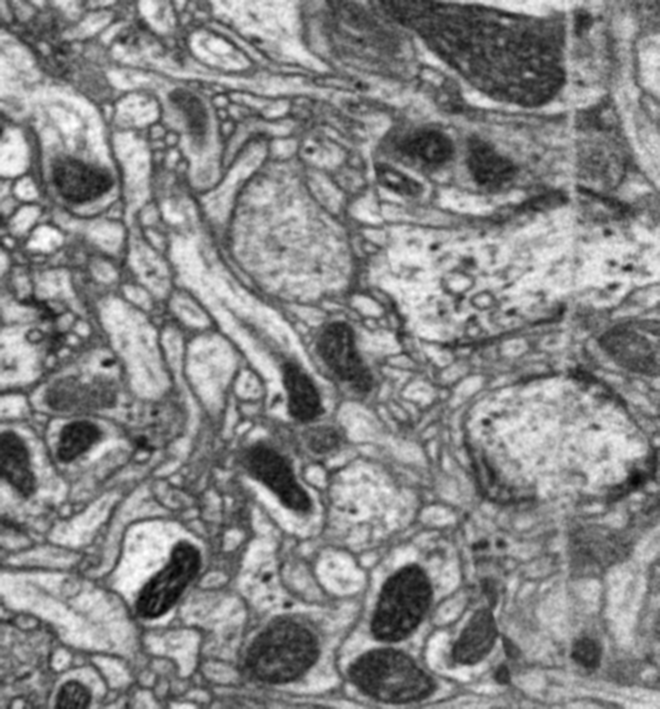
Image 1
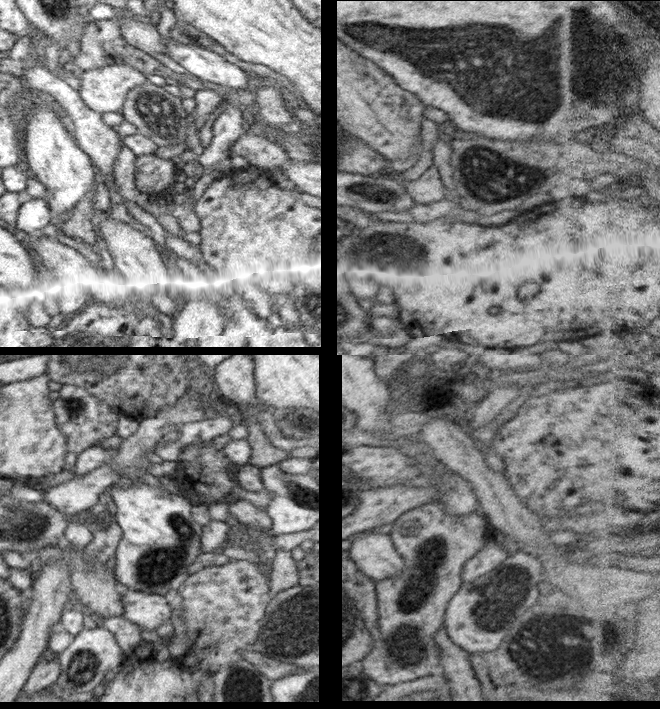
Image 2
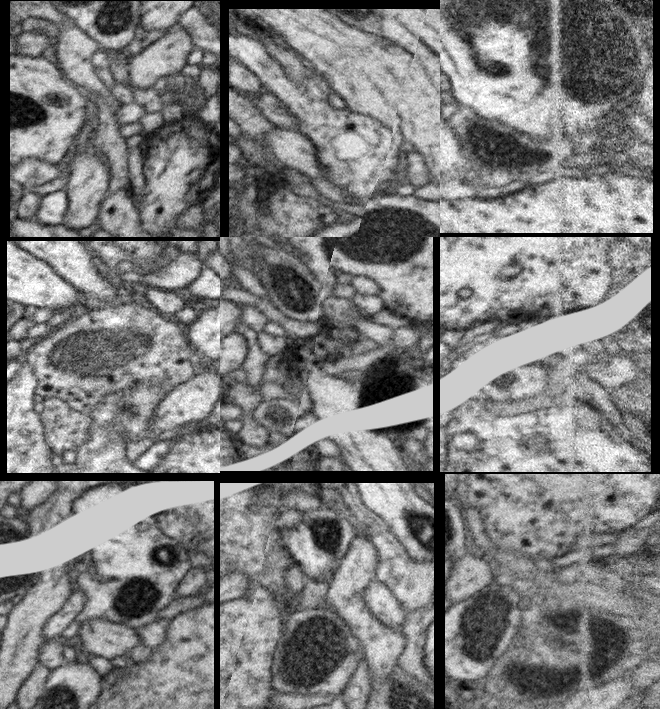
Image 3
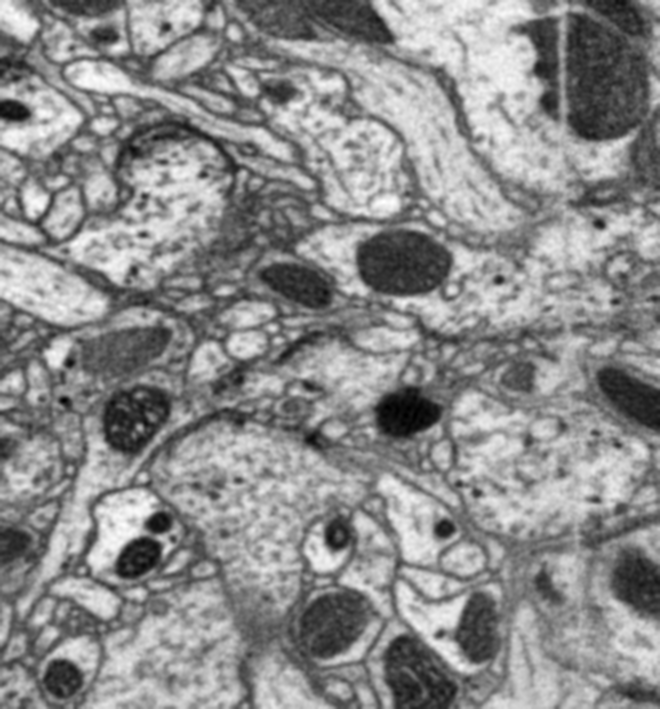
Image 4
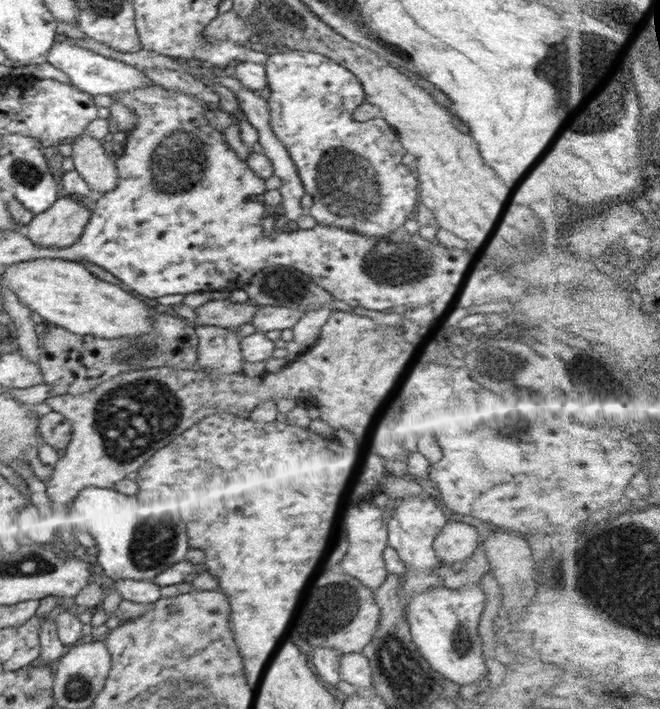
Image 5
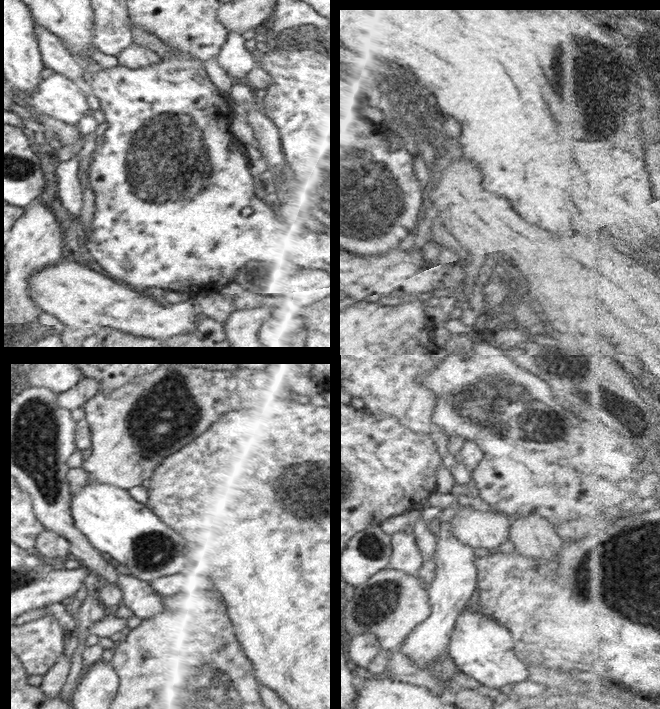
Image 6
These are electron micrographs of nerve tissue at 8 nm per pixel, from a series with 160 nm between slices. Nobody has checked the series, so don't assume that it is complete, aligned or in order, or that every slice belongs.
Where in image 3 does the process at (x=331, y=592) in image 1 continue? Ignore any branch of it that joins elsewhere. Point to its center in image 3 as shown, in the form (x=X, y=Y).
(x=380, y=601)

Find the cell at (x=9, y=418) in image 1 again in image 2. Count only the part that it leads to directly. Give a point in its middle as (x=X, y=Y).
(x=26, y=369)

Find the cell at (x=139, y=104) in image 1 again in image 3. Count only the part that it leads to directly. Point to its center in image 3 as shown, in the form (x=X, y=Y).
(x=167, y=56)

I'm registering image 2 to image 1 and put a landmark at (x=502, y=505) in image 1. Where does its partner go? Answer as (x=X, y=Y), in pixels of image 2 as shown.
(x=542, y=511)

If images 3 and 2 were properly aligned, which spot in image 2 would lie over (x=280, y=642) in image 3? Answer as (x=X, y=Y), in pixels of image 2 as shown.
(x=280, y=609)

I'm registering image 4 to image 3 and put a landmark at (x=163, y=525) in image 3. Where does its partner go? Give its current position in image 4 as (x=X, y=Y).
(x=168, y=496)

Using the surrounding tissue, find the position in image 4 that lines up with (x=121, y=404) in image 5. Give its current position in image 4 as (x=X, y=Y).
(x=124, y=403)

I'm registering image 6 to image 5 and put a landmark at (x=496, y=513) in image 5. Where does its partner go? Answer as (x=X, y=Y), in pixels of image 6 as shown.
(x=526, y=512)

